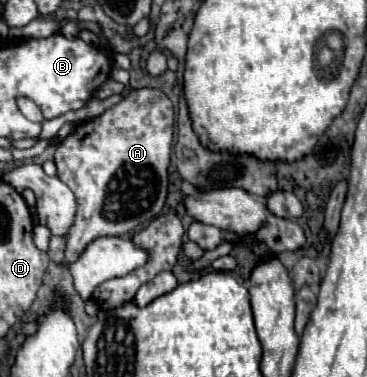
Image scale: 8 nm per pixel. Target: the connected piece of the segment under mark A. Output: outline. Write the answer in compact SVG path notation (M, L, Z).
M155 88L131 90L127 98L119 104L105 110L101 116L95 116L83 124L77 124L75 130L57 144L55 166L57 176L73 190L77 198L77 216L75 224L69 230L65 246L65 262L71 264L81 256L85 244L93 242L97 236L125 236L133 232L139 224L145 226L157 218L163 210L167 198L167 168L171 160L171 142L173 142L173 104L165 92Z

